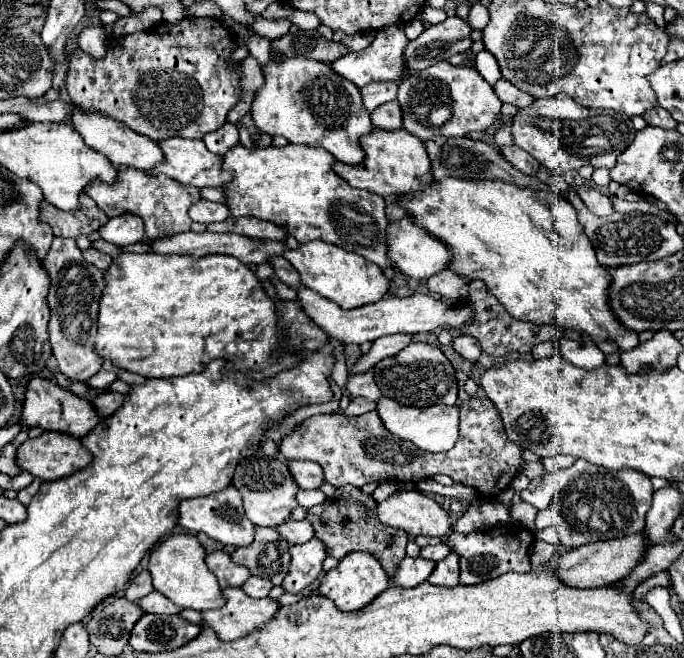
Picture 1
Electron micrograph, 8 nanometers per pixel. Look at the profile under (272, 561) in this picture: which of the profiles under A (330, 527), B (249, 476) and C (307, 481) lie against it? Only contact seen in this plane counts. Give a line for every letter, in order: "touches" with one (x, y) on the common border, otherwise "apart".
A: apart
B: touches (265, 526)
C: apart

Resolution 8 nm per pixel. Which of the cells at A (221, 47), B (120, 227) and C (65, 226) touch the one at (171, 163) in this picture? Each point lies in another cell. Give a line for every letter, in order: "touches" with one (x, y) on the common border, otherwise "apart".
A: touches (180, 137)
B: apart
C: apart

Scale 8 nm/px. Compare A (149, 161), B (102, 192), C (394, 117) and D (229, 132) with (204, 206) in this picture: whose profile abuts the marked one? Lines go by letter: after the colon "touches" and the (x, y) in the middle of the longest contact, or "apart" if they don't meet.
A: apart
B: touches (191, 207)
C: apart
D: apart

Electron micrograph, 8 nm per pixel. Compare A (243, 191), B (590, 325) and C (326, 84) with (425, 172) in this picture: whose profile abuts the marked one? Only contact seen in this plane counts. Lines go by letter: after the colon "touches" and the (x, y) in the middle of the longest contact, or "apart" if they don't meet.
A: touches (355, 187)
B: touches (416, 192)
C: touches (363, 150)

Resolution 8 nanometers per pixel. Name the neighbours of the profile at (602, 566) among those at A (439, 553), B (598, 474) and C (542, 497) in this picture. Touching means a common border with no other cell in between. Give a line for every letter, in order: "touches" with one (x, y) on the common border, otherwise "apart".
A: apart
B: touches (602, 540)
C: apart

